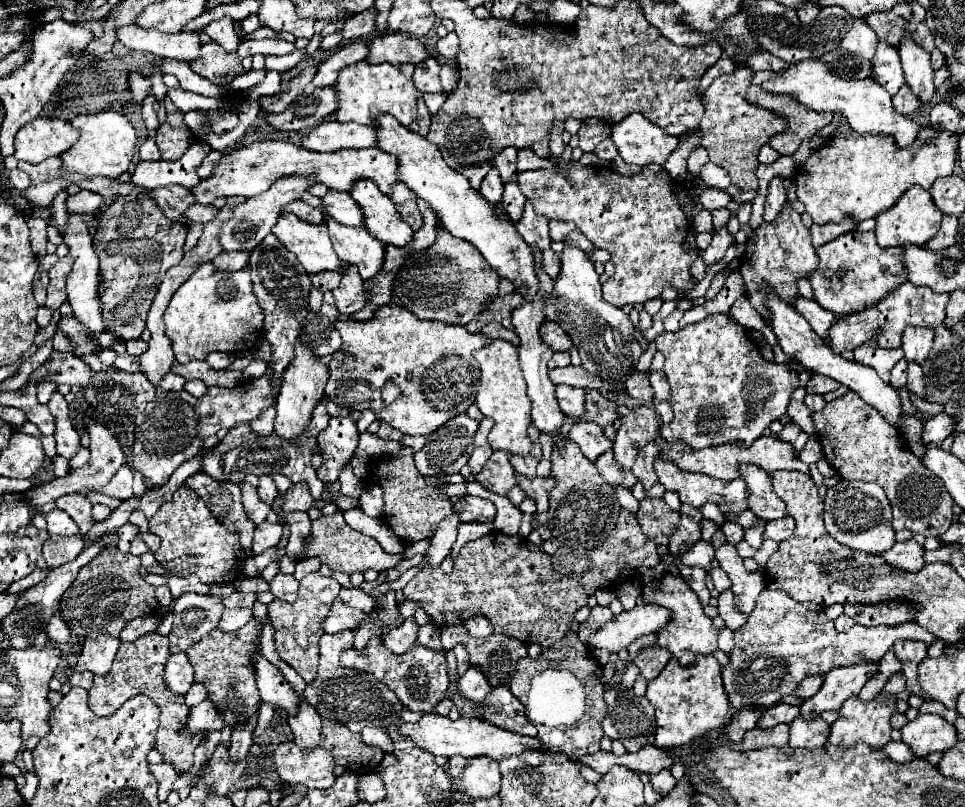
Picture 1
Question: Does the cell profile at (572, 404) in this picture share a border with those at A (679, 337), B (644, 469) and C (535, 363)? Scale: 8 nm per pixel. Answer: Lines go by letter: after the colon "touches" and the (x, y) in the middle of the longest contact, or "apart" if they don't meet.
A: apart
B: apart
C: touches (558, 403)

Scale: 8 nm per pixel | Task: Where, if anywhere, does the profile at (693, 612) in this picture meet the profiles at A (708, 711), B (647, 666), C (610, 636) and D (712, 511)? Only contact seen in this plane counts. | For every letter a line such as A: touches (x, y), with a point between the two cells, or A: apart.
A: touches (694, 659)
B: touches (665, 648)
C: touches (664, 608)
D: apart

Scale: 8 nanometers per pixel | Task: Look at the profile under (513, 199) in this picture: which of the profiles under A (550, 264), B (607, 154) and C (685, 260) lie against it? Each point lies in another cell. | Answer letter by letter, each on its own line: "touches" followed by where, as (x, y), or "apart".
A: apart
B: apart
C: touches (520, 188)

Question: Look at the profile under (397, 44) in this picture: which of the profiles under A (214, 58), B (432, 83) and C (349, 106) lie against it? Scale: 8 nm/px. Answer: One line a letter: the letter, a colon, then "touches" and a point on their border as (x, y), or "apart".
A: apart
B: touches (430, 57)
C: touches (390, 62)

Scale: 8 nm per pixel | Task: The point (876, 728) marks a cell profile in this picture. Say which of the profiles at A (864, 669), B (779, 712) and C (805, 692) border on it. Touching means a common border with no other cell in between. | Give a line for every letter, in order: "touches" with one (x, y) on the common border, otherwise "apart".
A: touches (845, 700)
B: apart
C: apart

